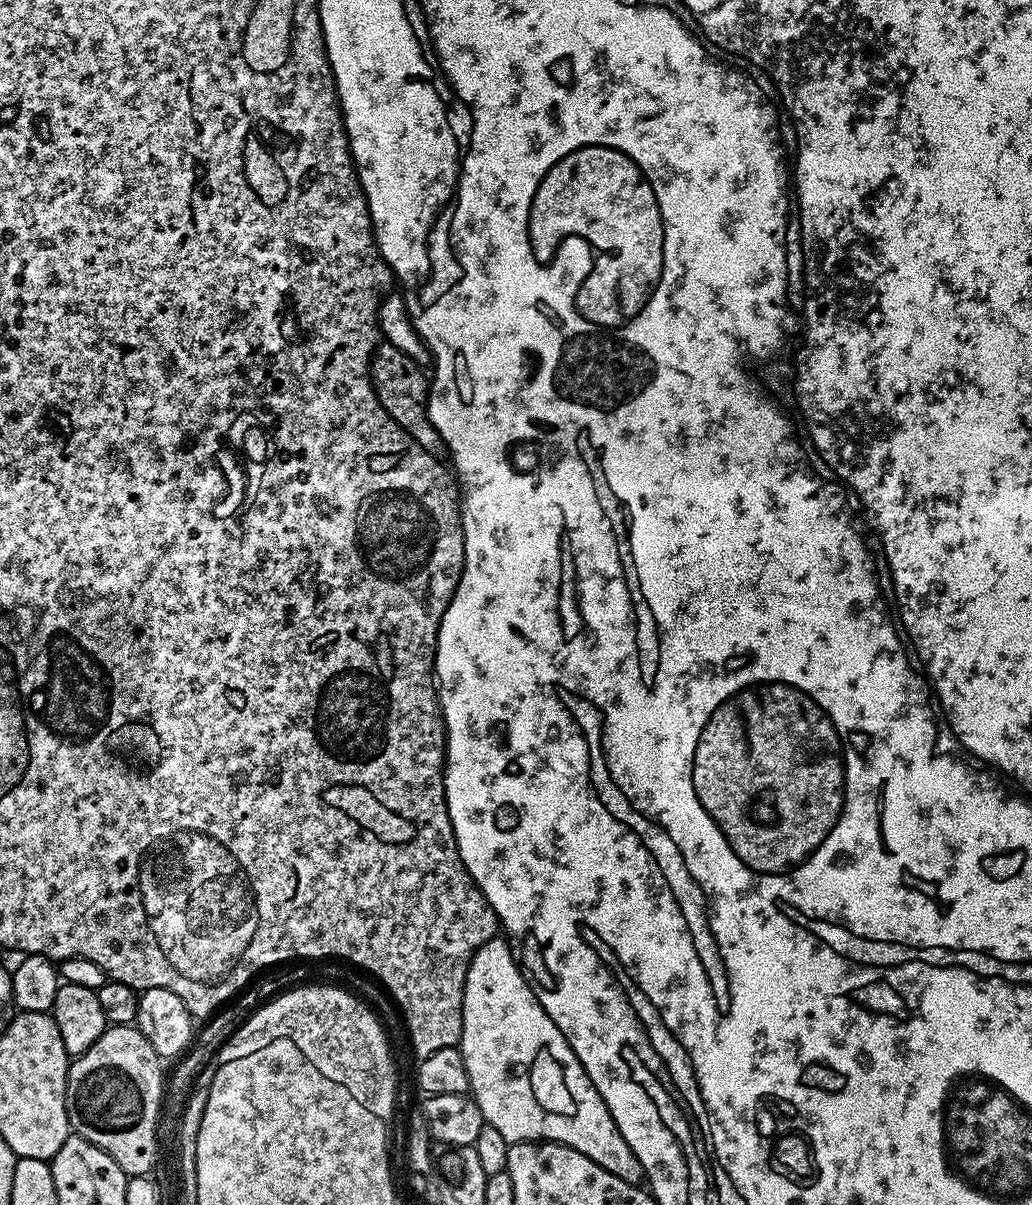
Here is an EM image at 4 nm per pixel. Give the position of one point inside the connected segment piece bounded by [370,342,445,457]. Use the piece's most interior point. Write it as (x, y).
(401, 384)

